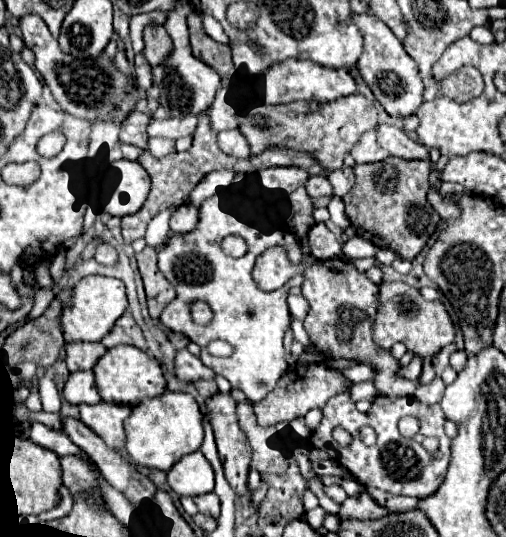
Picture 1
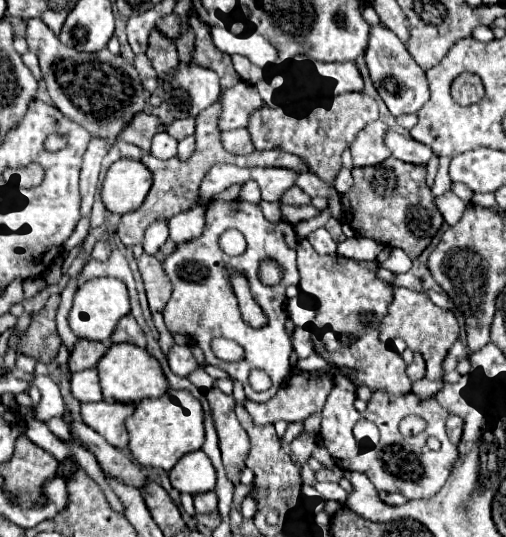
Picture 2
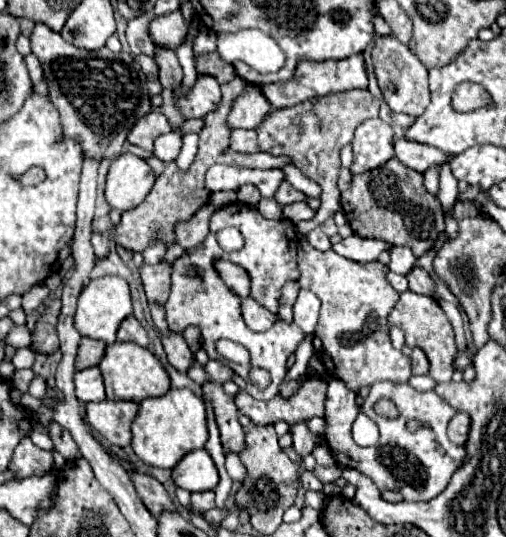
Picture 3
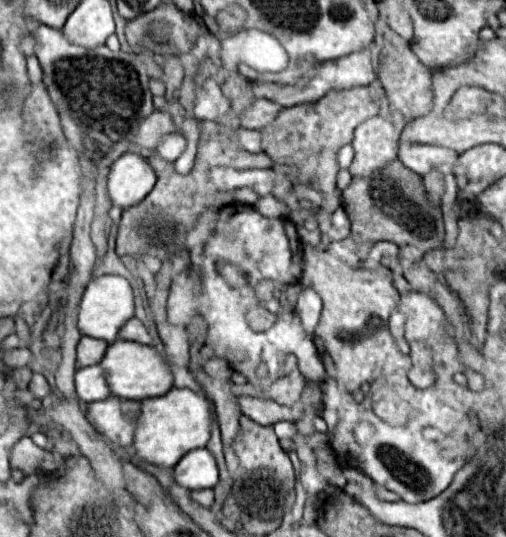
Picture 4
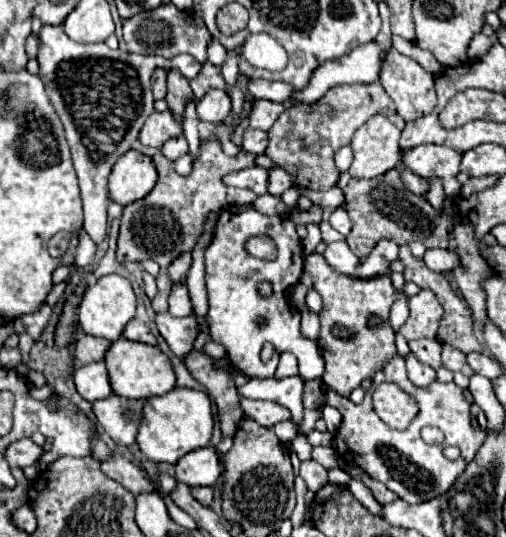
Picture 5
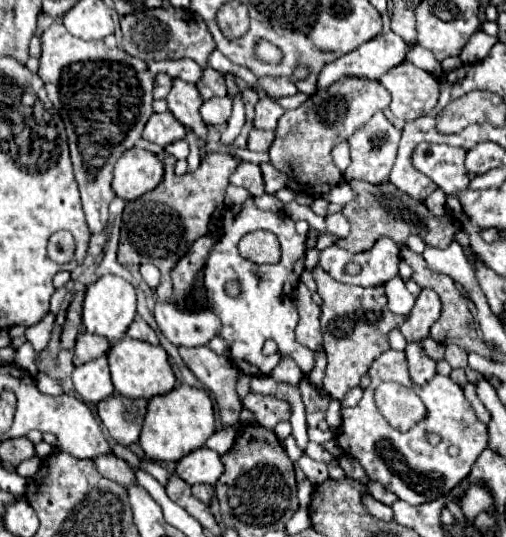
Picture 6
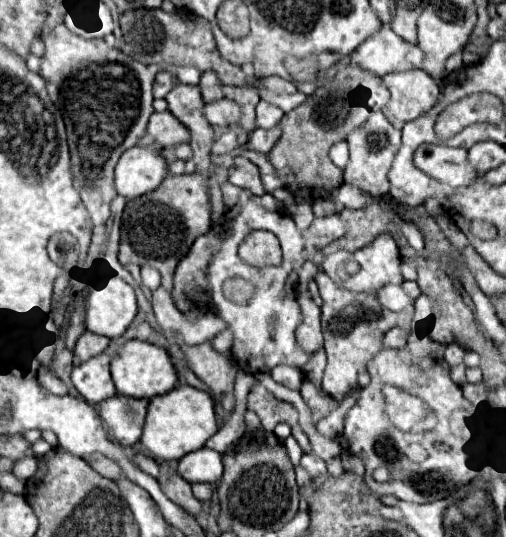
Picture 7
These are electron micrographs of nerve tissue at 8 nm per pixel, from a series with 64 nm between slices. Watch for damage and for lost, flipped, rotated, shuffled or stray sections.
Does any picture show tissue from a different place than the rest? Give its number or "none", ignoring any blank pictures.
none

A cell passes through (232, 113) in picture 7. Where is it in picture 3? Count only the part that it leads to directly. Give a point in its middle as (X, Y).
(205, 95)

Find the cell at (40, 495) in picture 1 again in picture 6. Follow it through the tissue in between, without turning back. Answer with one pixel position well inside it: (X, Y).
(18, 451)

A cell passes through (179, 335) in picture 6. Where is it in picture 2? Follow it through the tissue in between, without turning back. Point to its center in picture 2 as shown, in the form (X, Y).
(181, 362)

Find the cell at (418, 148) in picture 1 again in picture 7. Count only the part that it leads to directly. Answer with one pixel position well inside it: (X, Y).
(450, 166)

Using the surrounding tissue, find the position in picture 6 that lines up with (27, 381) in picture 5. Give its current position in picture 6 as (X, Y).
(27, 381)

